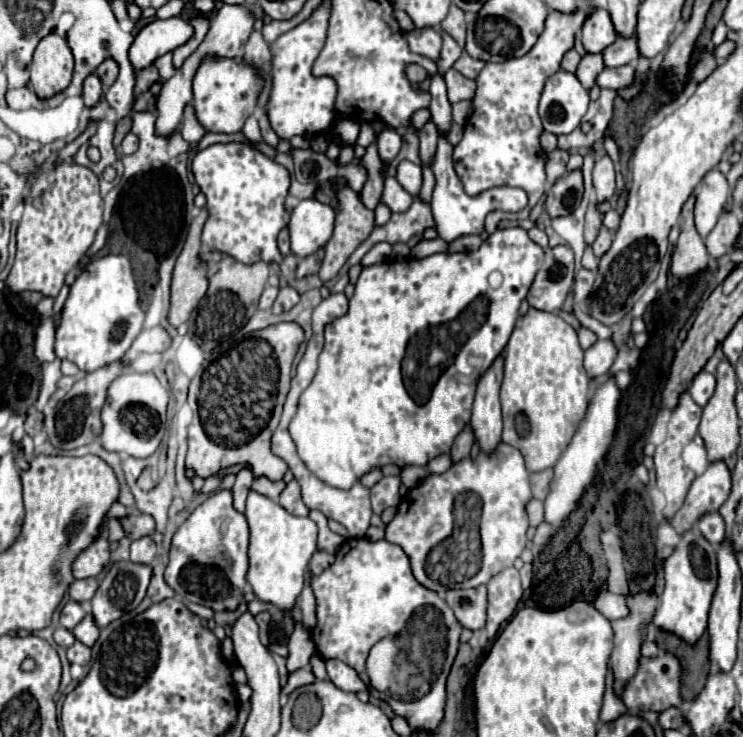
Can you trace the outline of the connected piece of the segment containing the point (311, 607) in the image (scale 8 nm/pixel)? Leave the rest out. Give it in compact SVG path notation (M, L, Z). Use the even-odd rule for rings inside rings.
M306 573L306 581L304 581L304 589L302 595L298 597L298 605L302 611L302 621L306 629L312 629L316 623L316 599L314 593L310 591L310 573Z

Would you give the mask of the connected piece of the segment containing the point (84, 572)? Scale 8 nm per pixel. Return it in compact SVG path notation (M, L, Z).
M96 539L88 549L84 549L74 565L72 565L72 575L78 579L86 577L96 577L104 567L110 565L110 549L108 549L108 539Z

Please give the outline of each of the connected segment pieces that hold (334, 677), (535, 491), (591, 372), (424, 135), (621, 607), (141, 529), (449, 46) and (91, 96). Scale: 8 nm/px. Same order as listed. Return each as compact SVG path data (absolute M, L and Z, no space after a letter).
M328 659L328 661L326 661L326 669L328 669L330 681L332 681L338 689L342 689L342 691L352 691L352 693L366 691L364 681L358 677L358 673L356 673L350 665L346 665L346 663L338 661L338 659Z
M544 469L544 471L538 471L538 473L530 473L530 485L532 485L532 495L536 499L546 499L546 491L548 491L548 485L550 485L550 475L552 475L552 469Z
M608 339L596 341L584 355L584 369L586 369L588 377L596 379L600 375L606 375L616 359L616 353L618 353L618 349Z
M430 119L430 121L422 127L422 131L420 131L420 157L422 157L422 163L430 163L432 155L434 155L436 141L438 141L438 127L436 127L436 123Z
M600 593L594 601L594 607L606 617L606 619L622 619L630 613L626 595L614 595L614 593Z
M130 513L126 517L120 519L124 531L126 531L126 537L130 541L136 541L140 537L146 537L146 535L152 535L154 533L154 519L146 513Z
M440 29L442 33L443 45L440 53L440 58L437 61L438 73L444 76L444 73L448 69L452 68L454 63L460 57L462 53L462 48L457 44L457 42L444 31Z
M90 73L90 75L86 77L82 97L84 97L84 103L86 103L88 107L96 105L96 103L98 103L98 99L102 97L102 89L100 89L100 85L102 85L102 83L100 83L100 79L98 79L98 75L96 75L96 73Z

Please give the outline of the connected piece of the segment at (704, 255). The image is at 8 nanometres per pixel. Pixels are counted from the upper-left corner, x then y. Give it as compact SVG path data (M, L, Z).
M694 195L682 207L682 223L680 237L672 253L670 271L676 279L688 279L708 267L708 251L694 227Z

